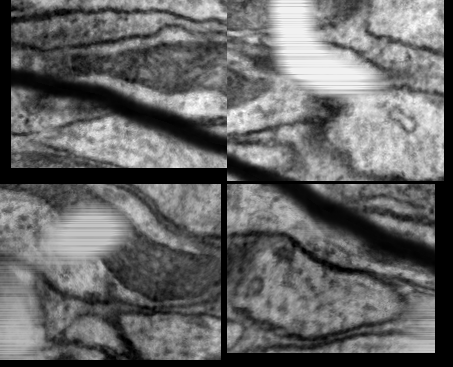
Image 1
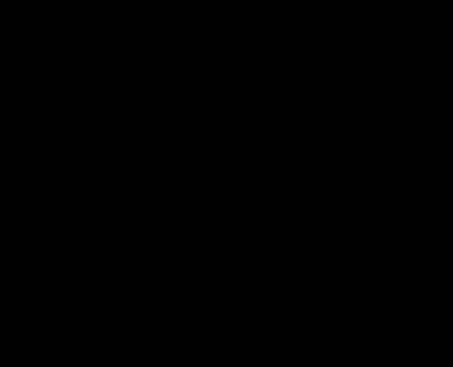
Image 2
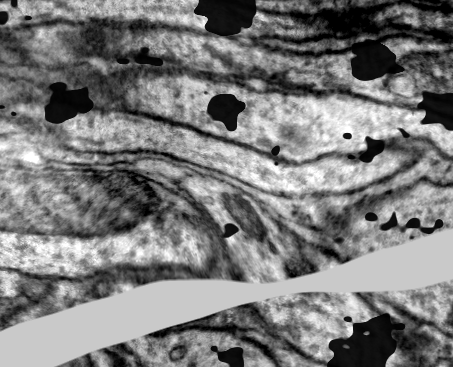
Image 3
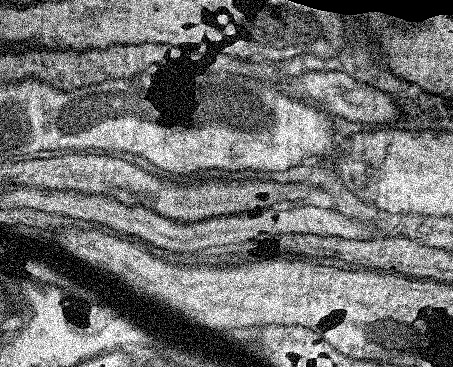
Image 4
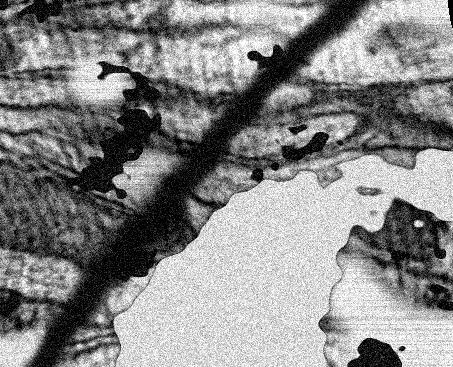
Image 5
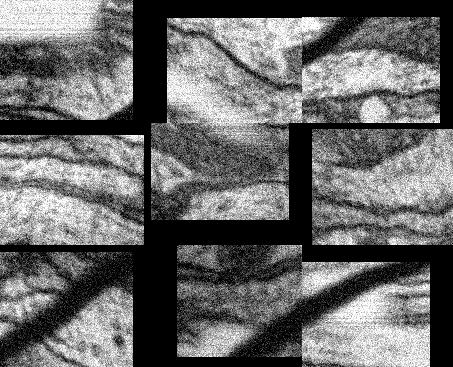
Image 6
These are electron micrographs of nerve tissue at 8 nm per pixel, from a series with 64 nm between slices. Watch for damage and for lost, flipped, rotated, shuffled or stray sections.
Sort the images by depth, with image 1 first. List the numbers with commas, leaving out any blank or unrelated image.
1, 4, 6, 5, 3

